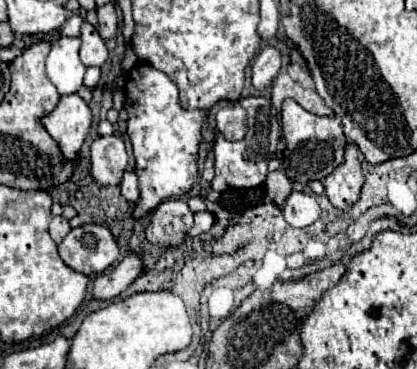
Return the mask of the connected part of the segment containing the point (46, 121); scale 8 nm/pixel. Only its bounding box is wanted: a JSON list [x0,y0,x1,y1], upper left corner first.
[40,94,92,162]

